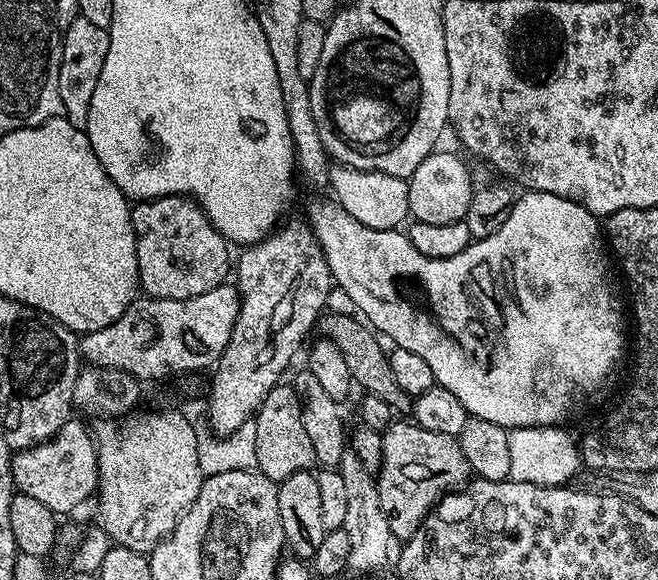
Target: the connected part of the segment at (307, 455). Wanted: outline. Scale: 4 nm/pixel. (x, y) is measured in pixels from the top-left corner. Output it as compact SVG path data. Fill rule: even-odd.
M281 382L272 388L254 413L256 468L266 478L277 482L290 478L290 474L295 472L311 469L315 461L315 452L302 426L301 397L291 387L288 389L286 384Z

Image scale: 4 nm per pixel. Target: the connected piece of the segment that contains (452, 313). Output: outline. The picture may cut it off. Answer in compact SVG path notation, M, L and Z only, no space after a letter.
M535 190L525 191L525 196L515 201L510 210L510 218L499 228L498 234L490 234L490 238L478 240L463 248L458 254L448 256L445 260L435 260L424 254L418 254L403 231L390 228L367 228L358 218L346 214L342 205L331 199L320 200L312 208L310 227L320 243L320 250L328 269L332 272L335 287L346 290L350 298L354 298L357 313L381 337L389 336L395 347L411 350L421 356L434 370L436 384L450 390L458 402L468 412L469 417L477 416L486 422L494 422L506 429L513 428L546 428L560 426L564 419L575 410L576 404L584 400L584 396L592 396L608 380L608 375L620 364L620 347L624 340L620 337L620 312L616 309L616 288L608 284L608 260L604 257L606 240L602 235L602 224L580 204L555 196L549 192Z

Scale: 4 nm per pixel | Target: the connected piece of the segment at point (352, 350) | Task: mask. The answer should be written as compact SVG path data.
M325 311L318 321L318 332L323 339L334 342L334 346L342 350L342 358L346 358L346 367L349 368L353 381L359 387L361 384L367 395L382 398L382 402L386 402L386 406L390 406L393 413L411 413L413 397L408 396L406 390L402 390L402 386L398 386L398 381L390 371L386 348L379 344L381 341L377 333L363 319Z

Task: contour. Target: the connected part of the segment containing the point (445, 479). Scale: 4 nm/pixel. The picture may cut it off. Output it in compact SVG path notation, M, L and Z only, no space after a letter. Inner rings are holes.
M394 422L382 433L384 437L382 464L376 476L376 490L382 506L382 514L386 514L388 529L392 531L393 537L400 542L409 540L416 533L418 526L428 517L428 513L435 508L443 496L465 487L470 480L470 469L466 462L466 454L462 454L462 446L457 437L419 428L415 422L407 423Z

